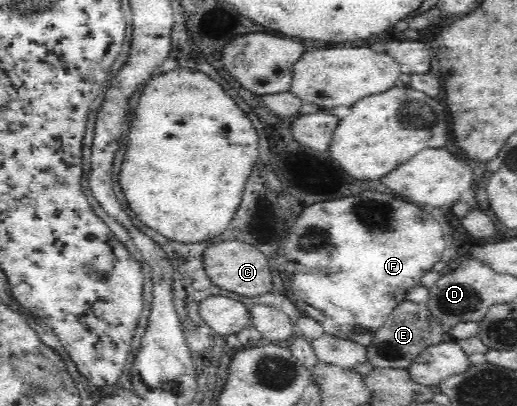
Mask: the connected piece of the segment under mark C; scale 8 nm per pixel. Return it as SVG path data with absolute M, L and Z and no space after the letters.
M224 241L208 247L208 251L203 253L203 262L206 265L208 277L216 287L246 297L256 297L272 291L272 273L270 273L266 255L260 253L254 245L240 243L240 241Z

